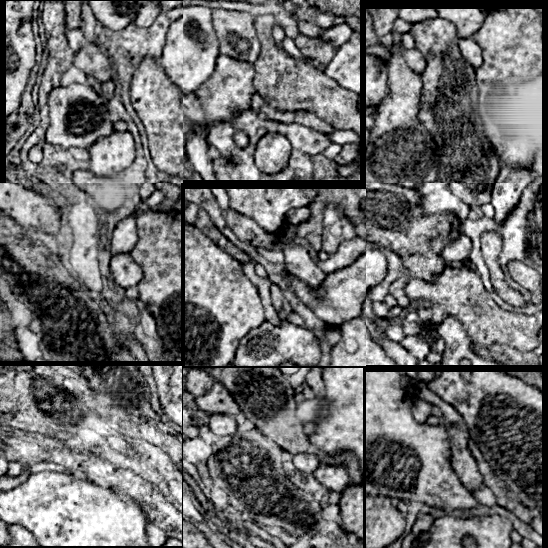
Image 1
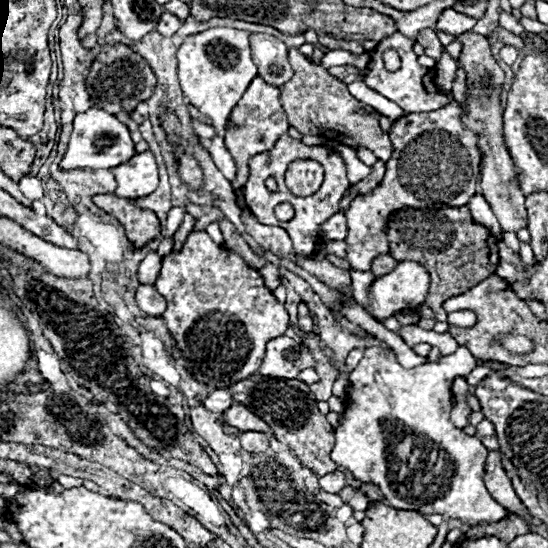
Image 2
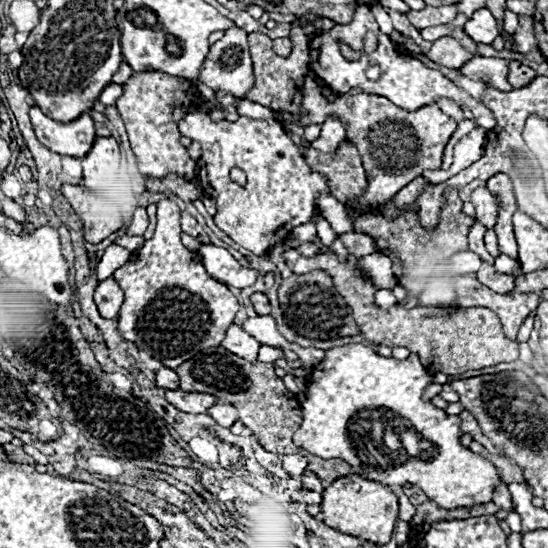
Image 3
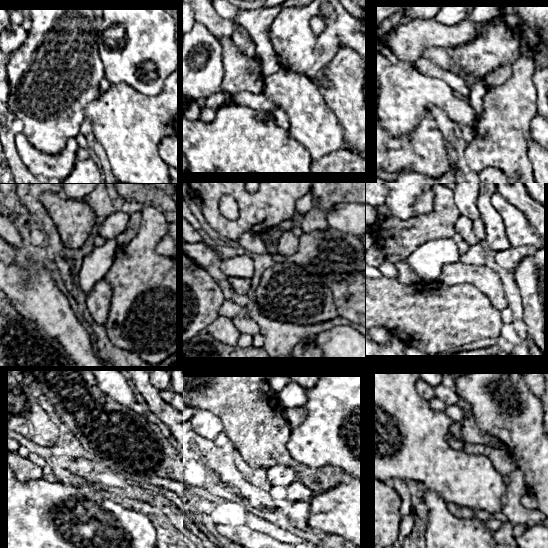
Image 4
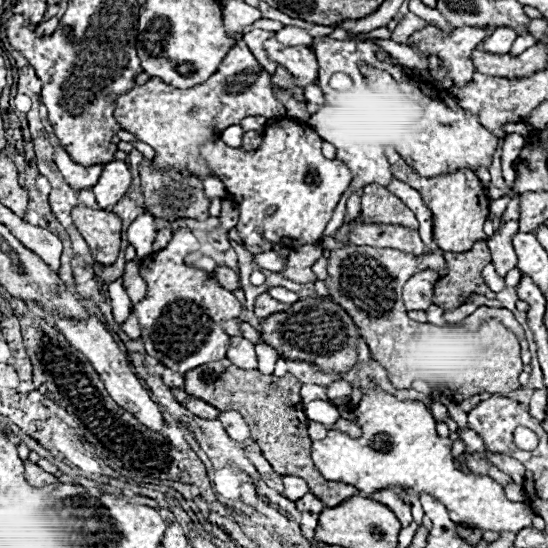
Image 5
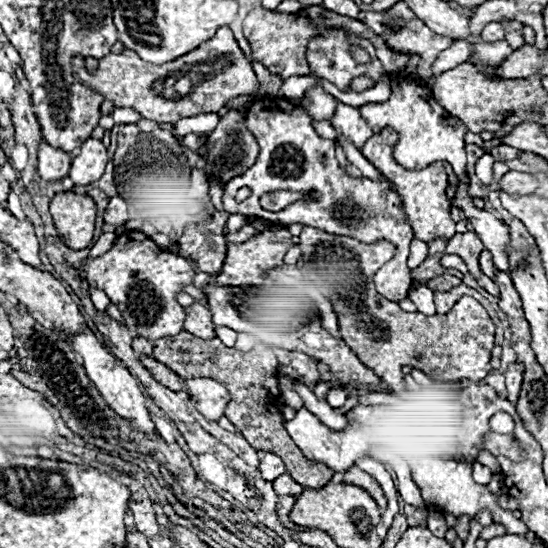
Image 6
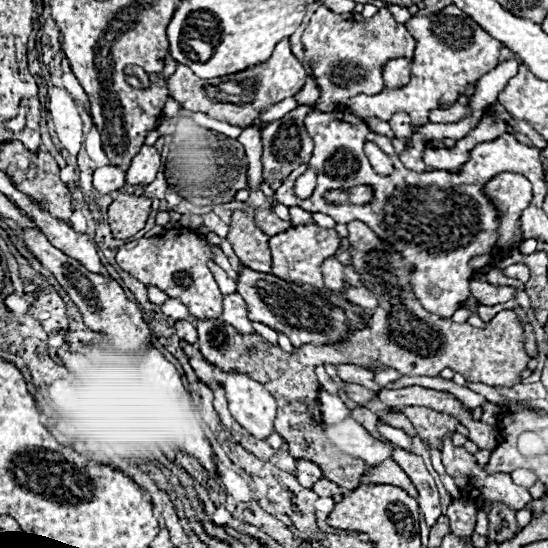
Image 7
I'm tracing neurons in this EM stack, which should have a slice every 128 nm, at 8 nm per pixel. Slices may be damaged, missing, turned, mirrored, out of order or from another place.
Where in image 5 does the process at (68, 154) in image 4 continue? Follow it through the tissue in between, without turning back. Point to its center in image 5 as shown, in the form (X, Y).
(79, 177)

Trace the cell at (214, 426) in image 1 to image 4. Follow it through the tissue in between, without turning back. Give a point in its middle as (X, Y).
(210, 427)

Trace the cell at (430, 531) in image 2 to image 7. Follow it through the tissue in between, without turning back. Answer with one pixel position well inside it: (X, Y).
(392, 518)

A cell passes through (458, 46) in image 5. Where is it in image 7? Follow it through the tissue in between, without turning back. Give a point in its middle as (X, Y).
(451, 50)

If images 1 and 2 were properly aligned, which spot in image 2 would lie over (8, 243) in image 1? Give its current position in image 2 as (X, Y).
(36, 265)

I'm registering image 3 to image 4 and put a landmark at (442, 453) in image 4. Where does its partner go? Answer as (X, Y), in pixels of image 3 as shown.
(444, 457)

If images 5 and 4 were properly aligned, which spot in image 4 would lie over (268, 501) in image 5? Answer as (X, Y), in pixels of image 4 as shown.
(248, 500)

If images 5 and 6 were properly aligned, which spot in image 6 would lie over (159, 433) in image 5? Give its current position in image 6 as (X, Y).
(132, 403)

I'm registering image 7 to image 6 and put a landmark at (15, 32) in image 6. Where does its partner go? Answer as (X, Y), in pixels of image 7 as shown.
(69, 40)

